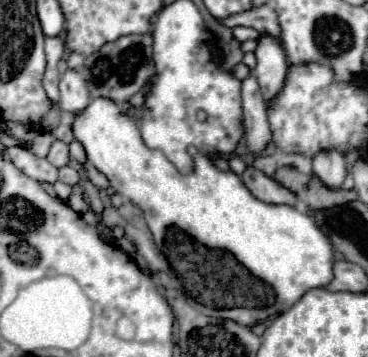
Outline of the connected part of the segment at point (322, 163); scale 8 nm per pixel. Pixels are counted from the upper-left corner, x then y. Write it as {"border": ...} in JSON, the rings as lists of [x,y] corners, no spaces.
{"border":[[[329,148],[329,150],[319,150],[313,156],[313,174],[319,176],[327,186],[331,188],[341,188],[343,178],[345,178],[345,154]]]}

